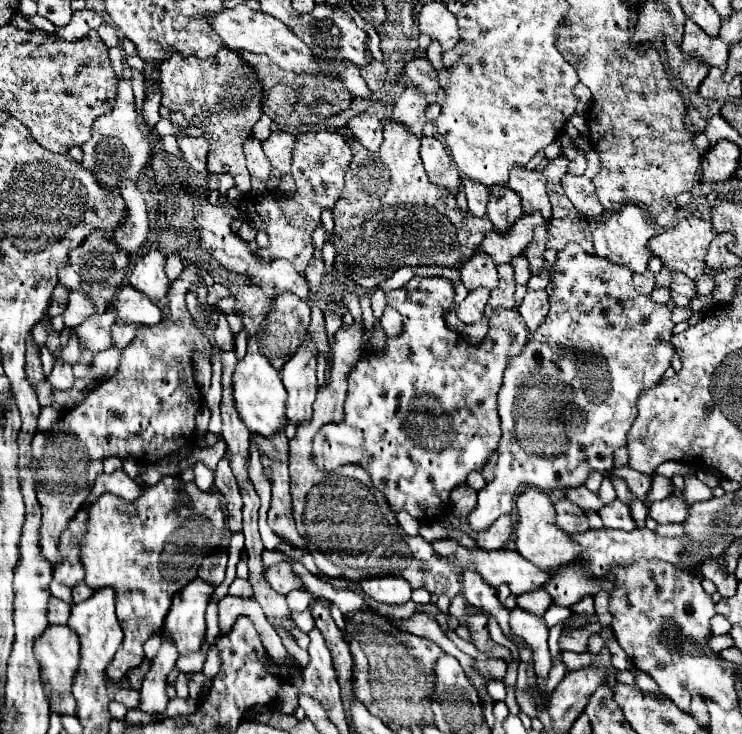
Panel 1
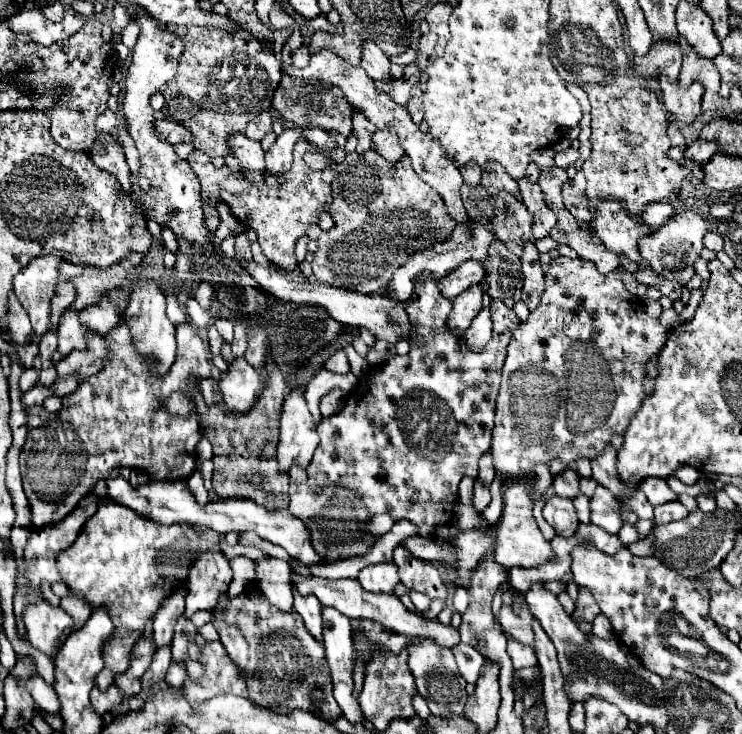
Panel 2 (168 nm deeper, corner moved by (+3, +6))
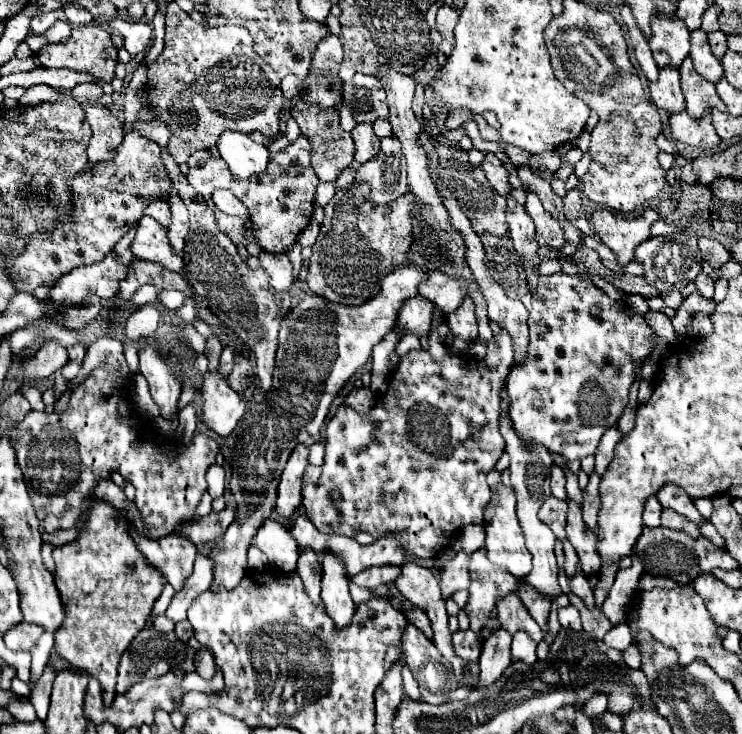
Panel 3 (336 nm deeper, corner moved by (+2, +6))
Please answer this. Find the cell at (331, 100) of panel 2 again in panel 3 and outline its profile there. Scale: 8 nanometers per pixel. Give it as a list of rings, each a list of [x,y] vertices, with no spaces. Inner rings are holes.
[[[298,102],[298,106],[292,108],[292,116],[298,122],[302,134],[312,144],[312,168],[320,182],[334,182],[346,168],[352,168],[354,142],[352,136],[340,128],[338,114],[320,114],[320,110],[312,110],[312,106],[304,106],[304,102]]]

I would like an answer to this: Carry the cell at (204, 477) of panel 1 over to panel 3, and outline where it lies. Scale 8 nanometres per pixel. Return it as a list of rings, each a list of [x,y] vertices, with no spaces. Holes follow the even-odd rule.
[[[214,464],[206,472],[207,492],[212,498],[220,498],[226,492],[226,472],[223,466]]]

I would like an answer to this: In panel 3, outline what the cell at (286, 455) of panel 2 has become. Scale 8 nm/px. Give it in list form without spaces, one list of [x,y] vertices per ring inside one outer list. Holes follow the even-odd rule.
[[[296,446],[292,456],[288,458],[288,464],[282,472],[282,480],[278,486],[276,512],[284,520],[290,520],[296,514],[296,510],[302,506],[300,484],[302,484],[302,474],[304,474],[306,464],[308,464],[308,448]]]

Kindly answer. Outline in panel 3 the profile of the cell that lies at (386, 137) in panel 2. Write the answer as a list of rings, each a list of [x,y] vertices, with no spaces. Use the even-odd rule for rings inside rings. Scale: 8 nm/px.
[[[382,138],[380,156],[372,162],[356,168],[356,182],[370,186],[370,202],[376,206],[388,206],[398,200],[400,194],[408,192],[404,174],[404,154],[400,142],[394,138]]]

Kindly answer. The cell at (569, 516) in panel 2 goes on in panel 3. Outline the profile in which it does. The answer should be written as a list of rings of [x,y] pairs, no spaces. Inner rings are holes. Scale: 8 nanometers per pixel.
[[[554,496],[546,498],[540,512],[538,512],[538,518],[556,534],[558,540],[566,540],[566,512],[568,512],[568,504],[564,500],[558,500]]]

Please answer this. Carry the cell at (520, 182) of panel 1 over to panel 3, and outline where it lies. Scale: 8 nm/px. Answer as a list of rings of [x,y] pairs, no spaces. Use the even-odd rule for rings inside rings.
[[[528,192],[526,212],[530,214],[530,218],[532,218],[534,224],[536,224],[536,240],[538,240],[538,244],[552,246],[552,248],[560,250],[560,248],[564,246],[562,228],[560,228],[560,224],[544,210],[540,198],[536,198],[536,194],[532,194],[532,192]]]

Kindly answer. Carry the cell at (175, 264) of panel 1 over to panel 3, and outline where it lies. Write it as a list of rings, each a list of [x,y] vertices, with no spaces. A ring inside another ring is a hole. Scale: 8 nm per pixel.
[[[156,200],[156,202],[152,202],[152,204],[148,204],[148,206],[146,206],[144,214],[146,214],[146,216],[156,218],[156,220],[158,220],[160,224],[164,224],[164,226],[168,226],[168,224],[170,224],[170,208],[168,208],[168,202]]]

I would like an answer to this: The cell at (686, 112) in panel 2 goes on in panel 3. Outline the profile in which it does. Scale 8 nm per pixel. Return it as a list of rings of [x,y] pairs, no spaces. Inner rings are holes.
[[[688,112],[672,114],[670,128],[672,128],[674,140],[684,142],[692,148],[708,148],[710,150],[720,144],[720,138],[718,138],[710,118],[700,118],[700,122],[694,122],[694,118],[688,118]]]

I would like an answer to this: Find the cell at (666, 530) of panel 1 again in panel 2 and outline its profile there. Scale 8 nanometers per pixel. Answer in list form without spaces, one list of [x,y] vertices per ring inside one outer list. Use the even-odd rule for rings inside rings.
[[[649,532],[643,540],[633,542],[633,544],[629,544],[627,548],[629,548],[629,552],[635,554],[635,556],[651,556],[651,554],[655,552],[653,546],[655,546],[655,536],[653,536],[653,532]]]

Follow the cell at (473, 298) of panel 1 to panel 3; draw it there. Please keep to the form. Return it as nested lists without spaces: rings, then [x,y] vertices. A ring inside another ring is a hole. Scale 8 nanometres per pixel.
[[[464,298],[458,310],[446,316],[448,328],[454,336],[466,340],[466,342],[476,342],[478,340],[478,326],[476,326],[476,316],[474,316],[474,302],[472,298]]]

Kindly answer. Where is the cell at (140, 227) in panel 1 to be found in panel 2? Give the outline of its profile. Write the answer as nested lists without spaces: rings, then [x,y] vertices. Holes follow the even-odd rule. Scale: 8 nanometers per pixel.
[[[103,138],[103,142],[107,142],[107,150],[105,150],[103,154],[97,154],[95,150],[91,150],[93,162],[95,162],[99,168],[103,168],[103,170],[115,174],[117,180],[121,182],[123,190],[131,196],[131,194],[133,194],[133,192],[131,192],[131,178],[129,178],[131,172],[129,172],[129,166],[127,166],[127,162],[125,162],[123,148],[121,148],[113,138]]]

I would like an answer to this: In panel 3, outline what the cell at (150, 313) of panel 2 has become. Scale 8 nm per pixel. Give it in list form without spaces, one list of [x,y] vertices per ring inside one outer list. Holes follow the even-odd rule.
[[[152,346],[140,352],[140,374],[144,374],[150,384],[150,394],[160,406],[160,416],[164,420],[178,418],[178,398],[182,386],[168,366],[168,360],[162,358]]]

